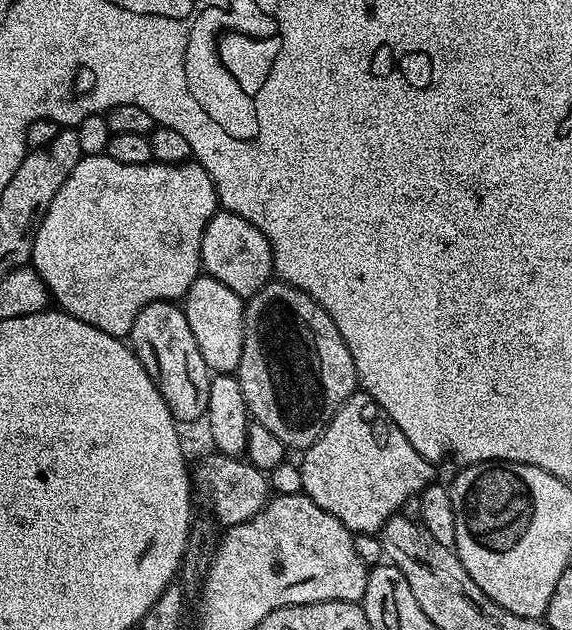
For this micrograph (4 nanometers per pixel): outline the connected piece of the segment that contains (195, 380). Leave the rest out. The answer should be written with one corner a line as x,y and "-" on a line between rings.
175,302
148,303
144,306
132,326
130,346
138,361
142,361
146,373
150,373
158,393
162,393
177,421
192,423
207,416
212,375
206,361
202,361
194,333
190,333
190,321
186,321
183,310

